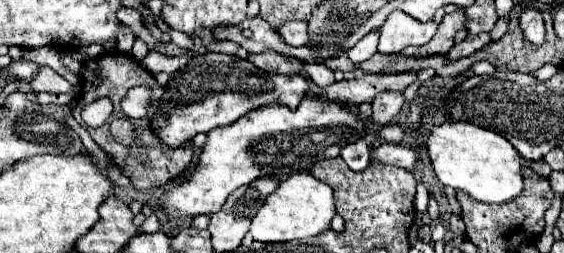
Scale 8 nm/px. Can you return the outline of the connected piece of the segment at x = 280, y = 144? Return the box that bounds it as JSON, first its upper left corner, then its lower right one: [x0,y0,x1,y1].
[161,95,369,219]

